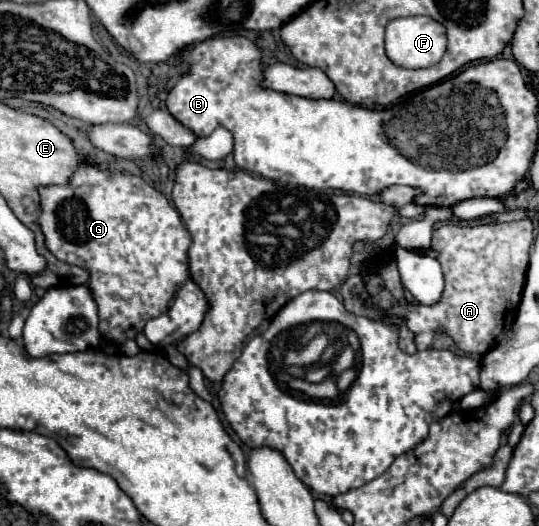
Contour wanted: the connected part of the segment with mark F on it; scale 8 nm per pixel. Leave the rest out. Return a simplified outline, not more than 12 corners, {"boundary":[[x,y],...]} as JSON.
{"boundary":[[430,17],[386,25],[386,55],[400,67],[436,65],[446,31]]}

